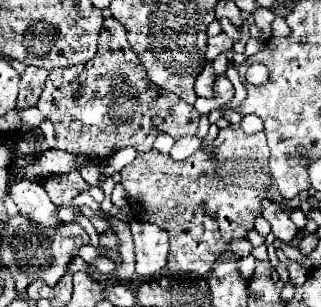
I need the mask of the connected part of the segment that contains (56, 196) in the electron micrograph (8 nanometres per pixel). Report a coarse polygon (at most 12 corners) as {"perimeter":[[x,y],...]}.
{"perimeter":[[78,169],[50,175],[44,189],[58,207],[88,188]]}

